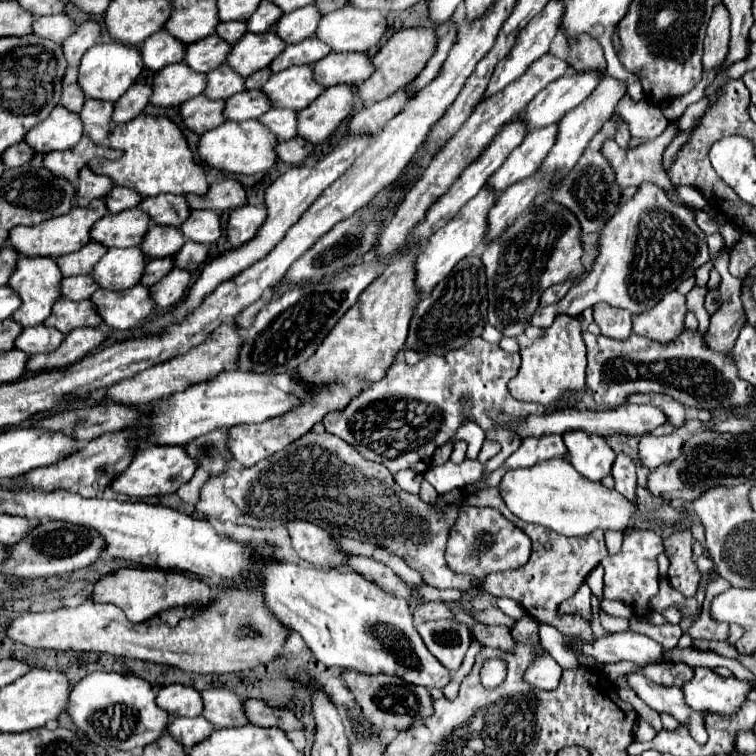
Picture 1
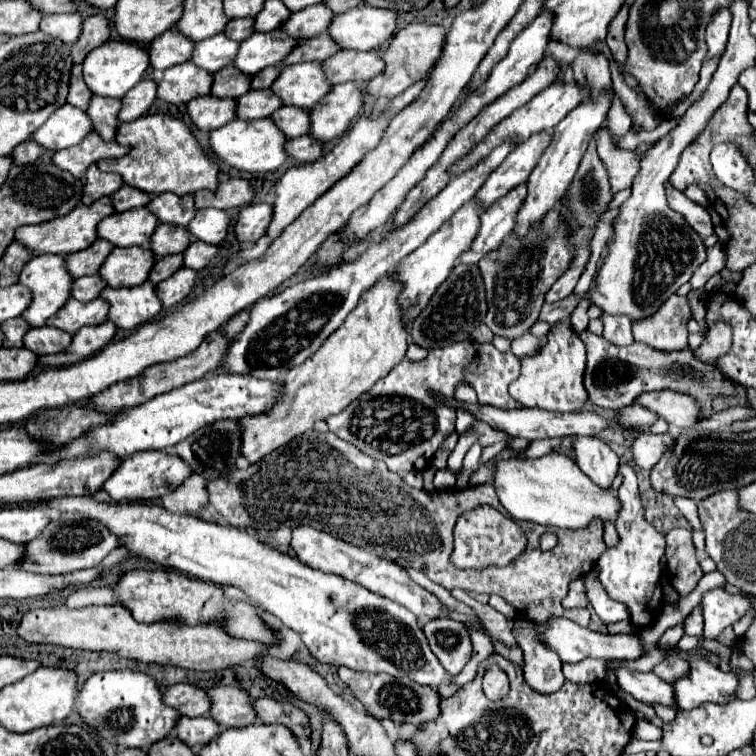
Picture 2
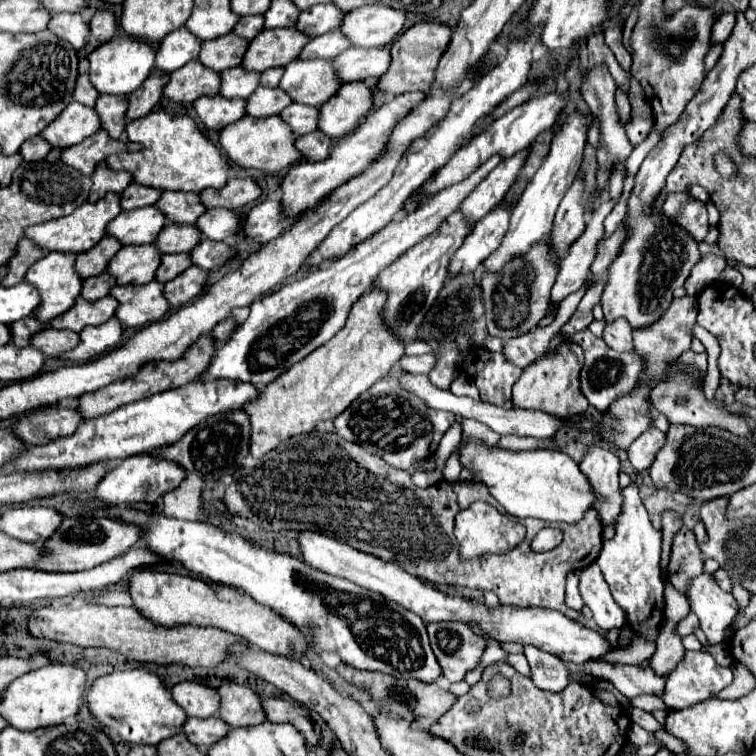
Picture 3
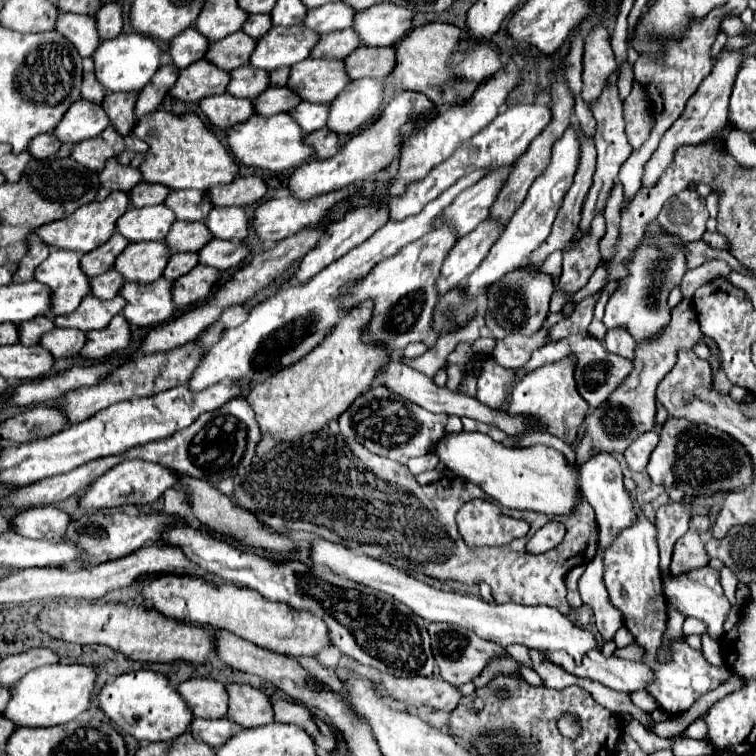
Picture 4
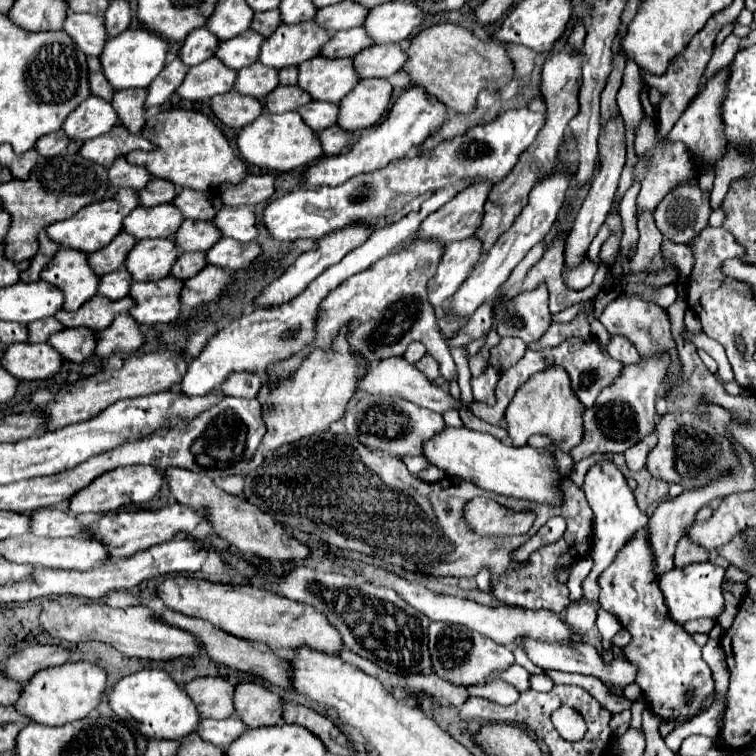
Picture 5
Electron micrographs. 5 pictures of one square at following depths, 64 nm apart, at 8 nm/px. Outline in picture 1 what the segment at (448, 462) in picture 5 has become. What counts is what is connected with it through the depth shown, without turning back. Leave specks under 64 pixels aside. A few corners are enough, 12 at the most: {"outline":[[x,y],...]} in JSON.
{"outline":[[566,458],[506,470],[524,522],[564,536],[634,526],[638,508]]}

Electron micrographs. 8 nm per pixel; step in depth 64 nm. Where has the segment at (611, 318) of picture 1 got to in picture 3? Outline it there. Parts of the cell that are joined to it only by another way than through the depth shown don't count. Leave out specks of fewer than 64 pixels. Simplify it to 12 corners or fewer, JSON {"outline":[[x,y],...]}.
{"outline":[[606,324],[602,338],[616,352],[632,352],[632,328]]}

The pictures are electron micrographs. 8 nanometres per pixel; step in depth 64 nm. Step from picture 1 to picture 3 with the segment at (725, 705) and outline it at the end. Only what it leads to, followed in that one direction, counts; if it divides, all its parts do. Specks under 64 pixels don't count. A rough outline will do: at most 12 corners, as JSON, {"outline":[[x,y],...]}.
{"outline":[[686,650],[660,694],[668,710],[698,704],[732,682],[704,650]]}

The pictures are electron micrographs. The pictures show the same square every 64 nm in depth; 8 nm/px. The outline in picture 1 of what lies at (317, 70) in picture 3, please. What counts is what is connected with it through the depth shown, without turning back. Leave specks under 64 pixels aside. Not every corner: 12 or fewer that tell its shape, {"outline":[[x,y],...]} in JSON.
{"outline":[[312,66],[272,74],[262,92],[274,106],[304,110],[326,86]]}

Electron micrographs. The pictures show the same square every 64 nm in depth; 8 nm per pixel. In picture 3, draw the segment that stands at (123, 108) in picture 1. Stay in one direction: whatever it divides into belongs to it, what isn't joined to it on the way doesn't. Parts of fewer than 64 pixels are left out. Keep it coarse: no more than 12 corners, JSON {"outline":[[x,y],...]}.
{"outline":[[168,74],[150,76],[130,94],[128,120],[142,118],[162,98]]}

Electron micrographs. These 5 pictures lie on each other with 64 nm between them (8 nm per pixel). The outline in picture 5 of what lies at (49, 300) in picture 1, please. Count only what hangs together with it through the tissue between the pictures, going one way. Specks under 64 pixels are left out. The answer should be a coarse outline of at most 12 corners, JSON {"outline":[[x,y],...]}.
{"outline":[[62,248],[40,274],[74,312],[98,292],[88,254]]}

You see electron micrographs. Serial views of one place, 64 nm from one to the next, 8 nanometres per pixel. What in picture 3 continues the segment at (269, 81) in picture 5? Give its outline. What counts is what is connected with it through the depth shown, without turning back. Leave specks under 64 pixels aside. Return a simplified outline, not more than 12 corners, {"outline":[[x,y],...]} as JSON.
{"outline":[[242,66],[224,70],[220,94],[248,98],[260,86],[260,72]]}

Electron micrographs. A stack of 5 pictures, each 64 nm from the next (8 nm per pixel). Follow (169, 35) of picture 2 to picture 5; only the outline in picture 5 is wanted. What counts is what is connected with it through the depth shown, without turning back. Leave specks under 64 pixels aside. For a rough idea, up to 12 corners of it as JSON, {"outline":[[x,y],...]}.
{"outline":[[208,28],[184,40],[180,58],[186,66],[212,58],[220,40]]}

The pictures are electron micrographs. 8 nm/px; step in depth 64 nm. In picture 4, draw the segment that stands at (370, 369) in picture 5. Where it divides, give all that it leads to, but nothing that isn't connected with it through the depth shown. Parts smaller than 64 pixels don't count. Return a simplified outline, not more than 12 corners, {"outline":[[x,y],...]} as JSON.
{"outline":[[398,356],[374,386],[442,414],[494,424],[508,436],[536,426],[476,398],[440,388]]}

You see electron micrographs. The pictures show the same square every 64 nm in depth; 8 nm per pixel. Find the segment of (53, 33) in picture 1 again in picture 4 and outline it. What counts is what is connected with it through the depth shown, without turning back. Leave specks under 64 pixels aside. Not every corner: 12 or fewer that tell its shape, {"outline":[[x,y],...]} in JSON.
{"outline":[[60,14],[56,30],[80,52],[100,46],[96,18]]}

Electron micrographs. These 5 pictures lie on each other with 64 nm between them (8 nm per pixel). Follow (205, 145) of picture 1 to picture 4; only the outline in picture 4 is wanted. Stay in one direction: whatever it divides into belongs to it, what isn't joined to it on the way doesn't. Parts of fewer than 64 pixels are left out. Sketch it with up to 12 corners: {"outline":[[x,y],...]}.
{"outline":[[254,114],[228,130],[242,164],[272,172],[314,156],[290,114]]}

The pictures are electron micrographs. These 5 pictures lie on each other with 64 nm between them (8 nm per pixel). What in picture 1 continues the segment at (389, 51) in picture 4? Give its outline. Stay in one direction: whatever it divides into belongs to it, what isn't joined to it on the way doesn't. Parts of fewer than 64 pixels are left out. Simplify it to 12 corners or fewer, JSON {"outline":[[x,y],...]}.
{"outline":[[332,52],[314,64],[324,86],[364,82],[368,52]]}

